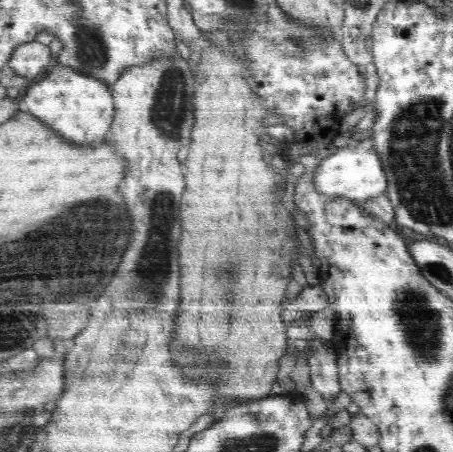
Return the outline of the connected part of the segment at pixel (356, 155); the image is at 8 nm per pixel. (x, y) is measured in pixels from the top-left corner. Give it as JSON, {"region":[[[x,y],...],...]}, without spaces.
{"region":[[[370,146],[336,148],[334,153],[326,157],[314,169],[315,190],[328,197],[344,197],[354,203],[362,203],[376,195],[383,194],[387,189],[386,175],[378,153]]]}

